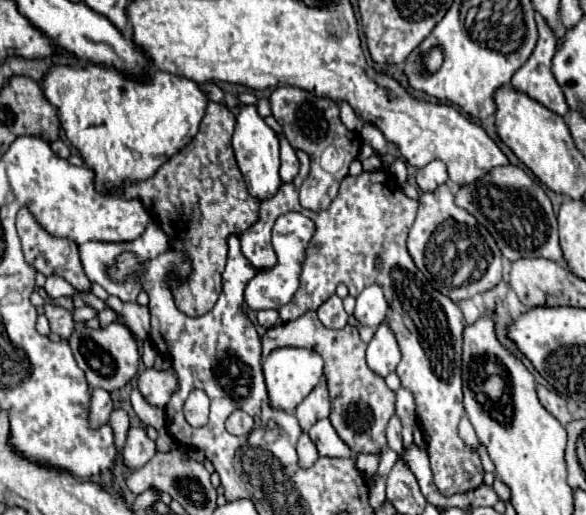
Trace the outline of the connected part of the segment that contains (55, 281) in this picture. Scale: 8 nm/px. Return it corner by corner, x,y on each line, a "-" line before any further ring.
49,276
47,282
45,282
45,292
51,296
51,298
61,298
61,296
73,296
77,290
67,282
63,280
61,276

